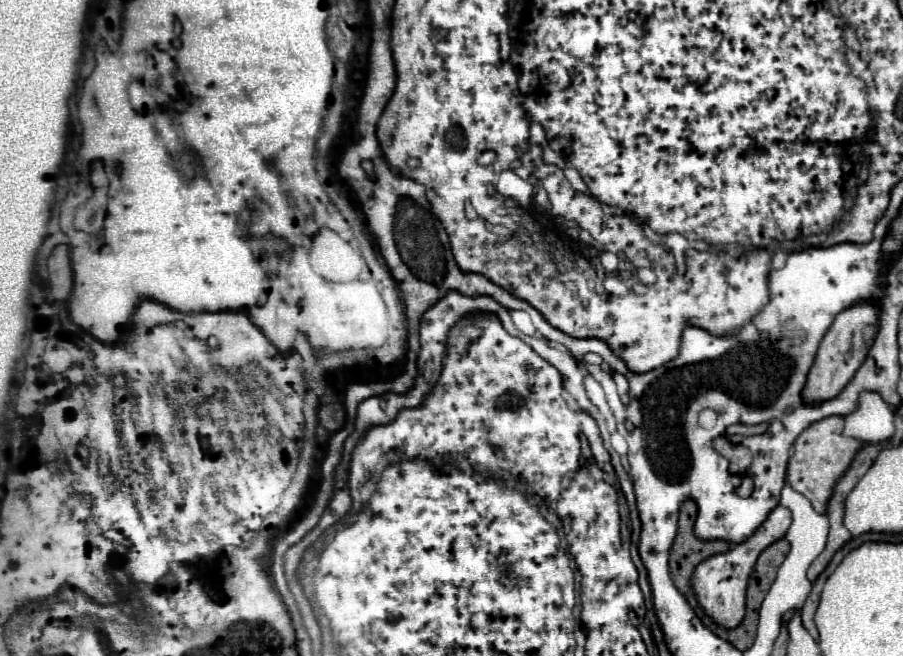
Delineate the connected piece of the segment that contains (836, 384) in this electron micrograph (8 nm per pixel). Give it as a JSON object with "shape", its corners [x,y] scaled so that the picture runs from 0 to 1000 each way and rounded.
{"shape":[[[950,462],[937,474],[932,474],[921,498],[917,502],[917,508],[913,511],[904,550],[895,569],[893,587],[888,593],[888,611],[893,617],[904,617],[917,608],[924,608],[946,575],[946,569],[950,566],[950,559],[957,553],[961,532],[966,526],[966,517],[959,517],[957,505],[959,502],[970,502],[972,498],[972,471],[968,471],[966,462]]]}

